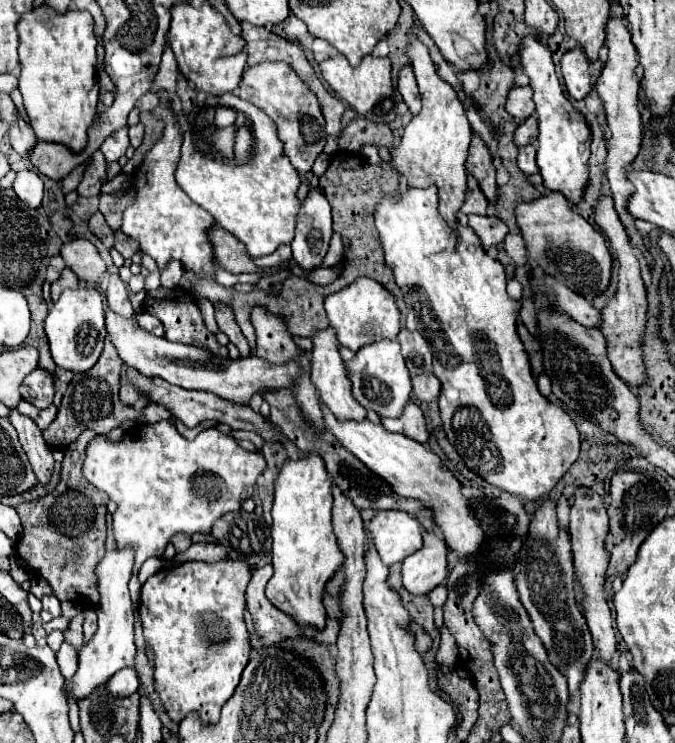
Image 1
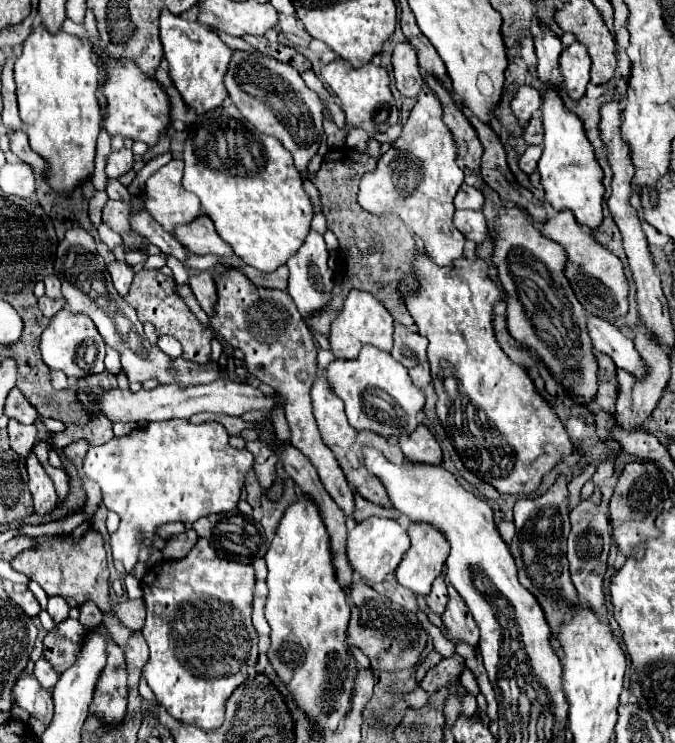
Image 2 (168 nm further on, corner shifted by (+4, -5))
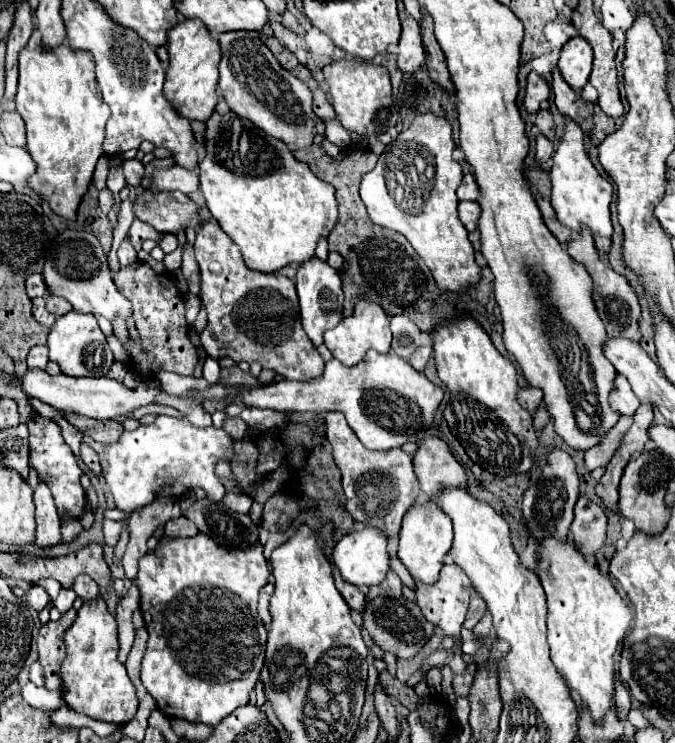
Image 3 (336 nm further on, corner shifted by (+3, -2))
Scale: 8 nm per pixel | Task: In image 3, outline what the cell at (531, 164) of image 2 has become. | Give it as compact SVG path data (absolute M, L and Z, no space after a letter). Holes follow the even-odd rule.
M538 134L538 136L536 136L536 154L534 154L534 162L536 162L536 164L544 164L544 162L552 156L552 152L554 152L554 144L552 144L546 136Z

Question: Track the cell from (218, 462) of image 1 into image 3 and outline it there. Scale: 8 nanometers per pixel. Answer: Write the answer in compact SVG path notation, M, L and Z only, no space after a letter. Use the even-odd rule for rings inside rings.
M156 416L148 426L138 426L134 432L124 430L114 444L104 444L98 454L102 478L106 480L114 504L122 512L138 512L158 498L180 498L202 488L208 500L220 502L226 494L222 480L216 474L220 460L232 460L234 440L222 428L198 428L188 420Z

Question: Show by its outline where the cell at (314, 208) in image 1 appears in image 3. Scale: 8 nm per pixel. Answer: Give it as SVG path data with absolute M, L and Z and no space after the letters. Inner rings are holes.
M316 256L306 260L298 272L296 272L296 290L298 290L298 298L300 298L300 318L302 318L302 326L308 334L308 338L320 346L324 342L322 334L330 328L334 328L340 318L342 318L342 282L338 272L324 260L318 260Z

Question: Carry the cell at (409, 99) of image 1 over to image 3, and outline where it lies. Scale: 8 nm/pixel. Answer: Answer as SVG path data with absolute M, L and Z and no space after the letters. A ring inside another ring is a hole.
M406 18L402 22L398 68L404 74L414 74L422 66L424 66L424 46L422 46L422 38L420 38L420 26L414 24L412 18Z

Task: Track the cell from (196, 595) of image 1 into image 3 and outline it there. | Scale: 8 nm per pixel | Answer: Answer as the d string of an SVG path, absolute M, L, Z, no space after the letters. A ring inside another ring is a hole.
M198 532L192 538L180 538L180 540L160 540L160 544L156 546L154 552L148 552L146 556L140 558L138 562L138 576L134 578L134 584L140 588L140 610L144 616L144 624L146 630L150 634L148 640L148 648L142 660L142 684L144 688L154 696L154 700L158 702L158 708L170 716L170 718L182 718L182 720L192 720L192 722L202 722L208 726L218 724L222 718L226 718L228 714L232 714L238 706L244 706L250 698L250 692L260 676L262 664L264 664L264 650L266 650L266 628L256 612L256 602L258 602L258 592L260 588L266 584L266 578L270 574L270 564L262 554L262 546L254 544L248 550L226 550L222 546L218 546L208 534Z

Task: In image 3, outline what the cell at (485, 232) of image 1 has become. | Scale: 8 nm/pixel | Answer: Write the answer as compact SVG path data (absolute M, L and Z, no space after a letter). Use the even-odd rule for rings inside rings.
M460 202L458 204L458 214L460 214L460 220L462 220L462 224L468 232L478 230L478 218L480 218L478 202Z

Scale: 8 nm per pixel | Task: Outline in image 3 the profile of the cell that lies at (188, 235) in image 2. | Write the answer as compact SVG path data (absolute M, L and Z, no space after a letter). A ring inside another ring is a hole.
M142 192L134 204L134 214L158 232L174 236L186 228L200 228L204 220L200 204L180 192L174 192L174 196L150 196L150 192Z

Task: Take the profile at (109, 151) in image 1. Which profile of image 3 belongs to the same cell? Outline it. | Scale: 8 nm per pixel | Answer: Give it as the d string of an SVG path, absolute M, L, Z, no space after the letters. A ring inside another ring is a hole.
M126 160L122 164L122 172L124 172L124 178L126 178L126 184L130 186L138 186L142 176L144 176L144 166L138 162L138 160Z

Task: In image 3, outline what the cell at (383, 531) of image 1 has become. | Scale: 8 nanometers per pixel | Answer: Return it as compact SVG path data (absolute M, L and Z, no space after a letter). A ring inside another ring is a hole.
M362 528L342 536L332 552L332 560L338 566L344 580L356 586L376 586L386 578L390 570L390 552L388 552L388 538L380 528Z

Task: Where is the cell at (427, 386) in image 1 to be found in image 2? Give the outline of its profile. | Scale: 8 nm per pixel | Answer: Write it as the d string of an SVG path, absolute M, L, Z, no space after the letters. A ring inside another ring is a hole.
M425 361L425 363L419 363L419 365L413 367L413 369L409 369L409 375L411 375L413 383L417 383L417 387L421 387L421 389L431 383L431 373L429 373L427 361Z

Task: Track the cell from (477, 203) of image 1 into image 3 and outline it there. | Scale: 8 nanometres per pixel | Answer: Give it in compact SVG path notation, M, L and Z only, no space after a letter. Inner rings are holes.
M466 174L462 184L458 186L458 200L474 200L476 202L478 198L480 198L480 188L478 188L474 176Z

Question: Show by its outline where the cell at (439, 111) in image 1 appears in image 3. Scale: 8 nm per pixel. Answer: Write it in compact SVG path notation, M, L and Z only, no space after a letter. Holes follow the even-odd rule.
M422 112L416 114L412 124L398 134L396 140L392 140L384 152L378 158L378 164L374 170L364 174L362 184L360 184L360 198L368 208L370 220L378 226L392 228L408 238L412 248L420 254L420 258L426 262L430 268L434 280L442 290L460 290L476 284L480 280L480 268L474 262L474 248L468 240L468 232L462 226L458 218L458 198L456 198L456 188L462 182L462 168L460 164L452 158L456 144L452 140L452 128L446 122L446 118L440 118L432 112ZM420 176L420 186L410 186L410 182Z

